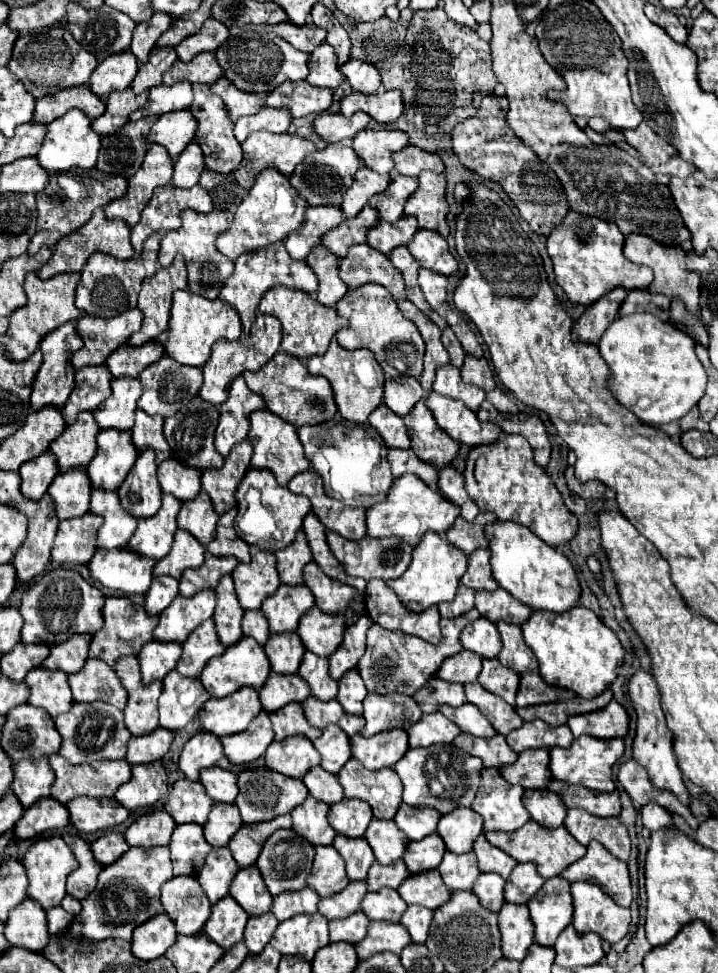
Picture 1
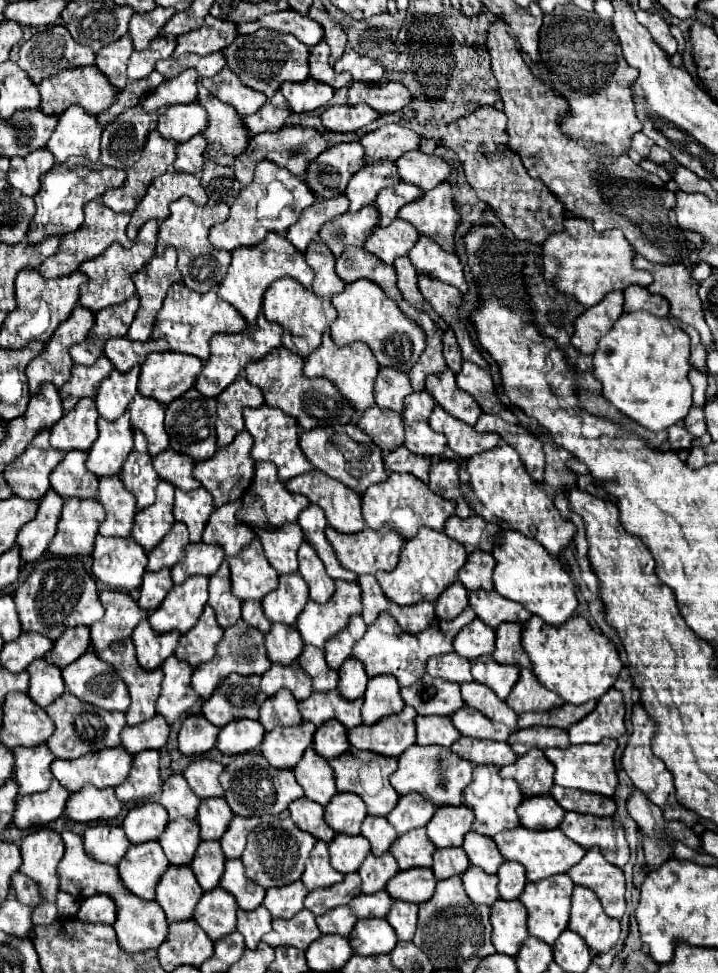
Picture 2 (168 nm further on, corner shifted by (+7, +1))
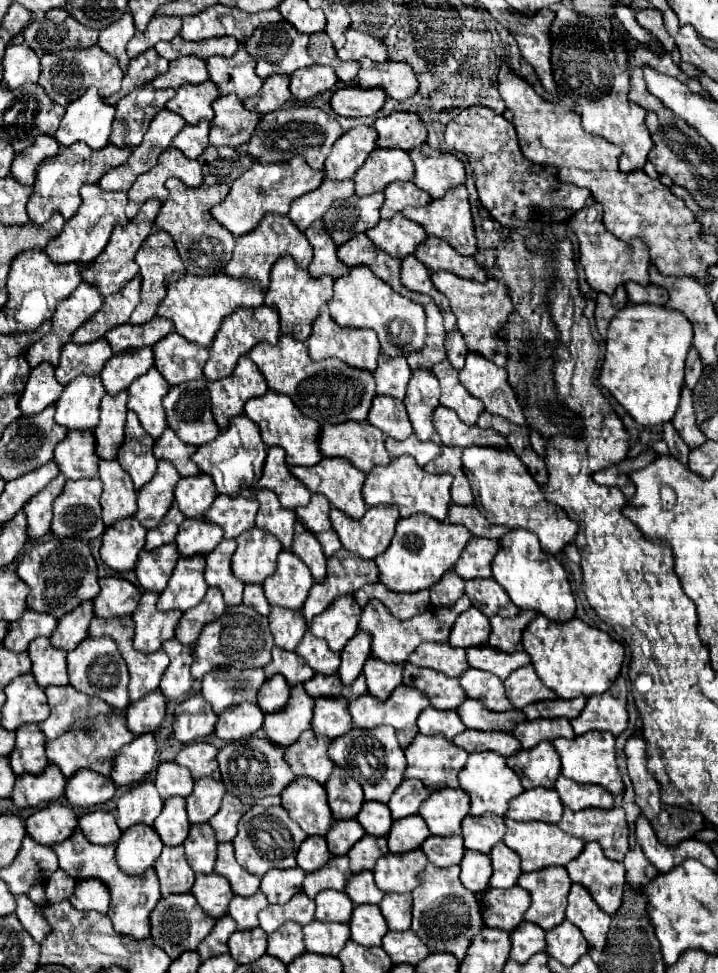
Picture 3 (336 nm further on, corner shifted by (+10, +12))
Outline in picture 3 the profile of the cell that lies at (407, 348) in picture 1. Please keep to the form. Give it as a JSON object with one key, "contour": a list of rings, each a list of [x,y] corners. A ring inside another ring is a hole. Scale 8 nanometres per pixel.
{"contour":[[[366,265],[354,267],[348,275],[334,281],[334,295],[328,301],[332,319],[340,327],[368,327],[378,333],[382,351],[390,357],[406,357],[416,349],[422,349],[426,341],[426,313],[422,305],[392,291],[382,279],[378,279]]]}

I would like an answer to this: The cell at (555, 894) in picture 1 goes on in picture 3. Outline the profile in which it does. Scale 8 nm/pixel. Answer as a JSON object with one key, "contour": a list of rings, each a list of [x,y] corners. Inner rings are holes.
{"contour":[[[548,867],[536,873],[522,873],[518,877],[518,885],[532,897],[532,905],[524,913],[524,919],[540,925],[544,931],[550,931],[564,921],[566,897],[572,885],[564,867]]]}

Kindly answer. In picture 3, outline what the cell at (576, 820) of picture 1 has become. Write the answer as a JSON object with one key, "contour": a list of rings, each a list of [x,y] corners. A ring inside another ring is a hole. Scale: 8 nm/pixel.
{"contour":[[[622,807],[582,809],[580,813],[570,813],[570,809],[564,809],[564,817],[558,827],[564,833],[578,837],[586,843],[598,841],[604,855],[612,861],[622,861],[628,851],[630,829]]]}

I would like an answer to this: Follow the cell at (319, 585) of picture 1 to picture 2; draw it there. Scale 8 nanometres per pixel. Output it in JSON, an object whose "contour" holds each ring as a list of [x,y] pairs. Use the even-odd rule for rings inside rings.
{"contour":[[[307,542],[301,544],[297,556],[299,556],[299,574],[309,584],[309,598],[317,604],[325,604],[335,592],[335,582],[327,576],[323,562]]]}

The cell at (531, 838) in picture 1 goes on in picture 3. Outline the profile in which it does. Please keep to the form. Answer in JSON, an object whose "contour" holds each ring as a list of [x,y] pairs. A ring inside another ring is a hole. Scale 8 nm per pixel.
{"contour":[[[506,819],[506,835],[502,839],[512,851],[516,851],[522,859],[522,871],[538,871],[550,865],[566,865],[584,849],[584,841],[576,841],[576,837],[568,837],[558,825],[544,825],[540,821],[512,821]]]}

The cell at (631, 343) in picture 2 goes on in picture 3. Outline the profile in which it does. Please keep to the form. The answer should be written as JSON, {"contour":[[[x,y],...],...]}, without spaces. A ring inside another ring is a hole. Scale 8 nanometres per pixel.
{"contour":[[[628,305],[608,327],[606,353],[598,381],[638,425],[668,423],[680,403],[684,361],[692,345],[692,323],[684,313],[656,305]]]}

